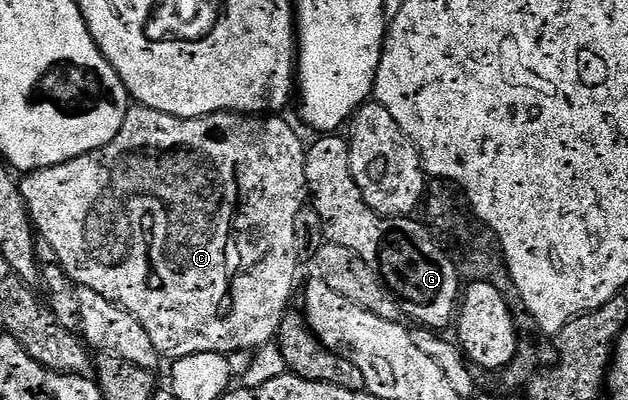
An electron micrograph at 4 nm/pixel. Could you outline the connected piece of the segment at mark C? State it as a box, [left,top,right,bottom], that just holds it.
[20,106,309,361]

